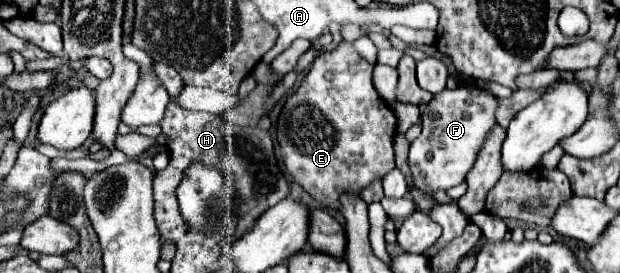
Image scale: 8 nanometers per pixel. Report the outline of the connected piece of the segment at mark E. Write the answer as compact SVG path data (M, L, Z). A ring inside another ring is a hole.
M341 41L337 49L321 53L313 61L299 89L287 97L277 119L277 141L287 173L303 187L305 193L331 211L339 211L339 199L343 193L357 195L373 179L381 179L395 167L393 139L397 135L397 117L373 87L373 67L375 65L369 65L357 51L353 51L351 43ZM327 71L333 73L331 79L325 79Z

